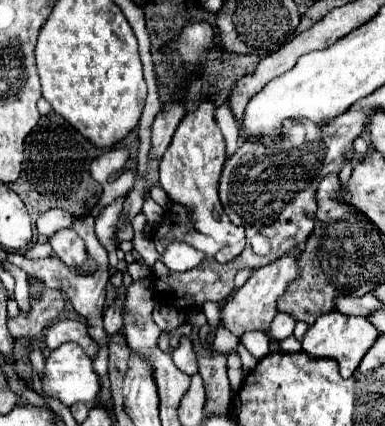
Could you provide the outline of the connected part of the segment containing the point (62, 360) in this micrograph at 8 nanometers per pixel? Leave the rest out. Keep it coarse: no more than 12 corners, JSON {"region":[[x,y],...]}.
{"region":[[77,343],[47,357],[43,389],[67,407],[101,391],[93,359]]}

